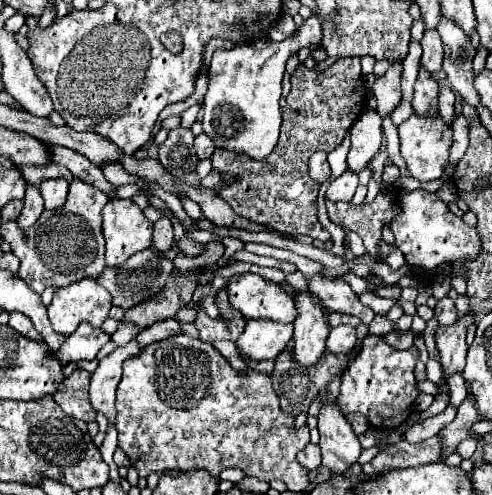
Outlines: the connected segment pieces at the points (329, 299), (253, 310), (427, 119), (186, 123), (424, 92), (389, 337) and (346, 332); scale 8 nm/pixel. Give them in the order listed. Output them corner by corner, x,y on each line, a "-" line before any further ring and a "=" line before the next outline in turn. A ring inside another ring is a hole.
317,274
307,278
307,286
309,286
309,292
315,294
327,310
359,316
363,324
369,324
375,316
375,312
363,306
357,294
351,290
351,286
341,278
325,278
=
239,274
227,284
229,302
247,320
273,320
273,322
293,322
295,320
295,300
281,286
261,278
259,274
=
413,112
403,124
399,124
399,140
401,140
401,156
405,158
413,178
417,178
419,182
441,178
443,166
449,158
449,148
453,144
451,124
443,122
441,116
419,116
=
196,104
189,109
187,109
185,112
181,114
181,124
180,126
184,128
191,128
191,126
196,122
197,115
199,113
201,106
199,104
=
419,66
419,76
413,86
413,110
419,114
437,114
437,90
439,84
435,78
=
408,331
408,335
400,334
400,337
397,334
389,333
384,335
383,339
394,348
400,350
407,350
413,345
413,334
411,331
=
341,324
337,328
331,328
331,334
327,338
327,350
333,354
349,354
355,346
355,328
349,324

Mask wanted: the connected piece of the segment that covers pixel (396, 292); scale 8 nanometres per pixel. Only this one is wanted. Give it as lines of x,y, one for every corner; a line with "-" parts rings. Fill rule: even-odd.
371,278
367,279
367,283
372,292
377,296
394,300
400,298
402,290
396,284
392,285
391,287
378,287
378,285
375,284

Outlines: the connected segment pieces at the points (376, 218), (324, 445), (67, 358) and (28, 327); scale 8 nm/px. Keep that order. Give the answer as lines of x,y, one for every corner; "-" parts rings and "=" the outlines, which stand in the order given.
389,186
375,198
375,202
363,206
347,206
343,202
335,204
326,199
325,206
329,220
337,226
355,232
363,240
371,260
381,262
381,252
379,252
379,244
383,242
381,230
383,226
391,224
391,220
401,212
399,188
=
321,388
317,394
321,408
319,408
319,432
321,432
321,452
323,452
323,466
335,474
343,474
361,454
359,440
337,408
337,400
327,396
327,388
=
83,322
73,334
69,334
65,338
65,342
57,348
51,350
49,354
59,360
59,364
69,364
69,362
79,362
79,360
95,360
97,352
109,342
111,338
101,332
101,330
93,330
91,326
87,326
87,322
=
13,312
11,314
11,318
9,318
9,326
13,328
13,330
17,330
21,336
27,336
27,338
31,338
31,340
43,340
41,338
41,334
33,328
33,324
31,324
31,320
27,318
27,316
23,316
23,314
19,314
19,312

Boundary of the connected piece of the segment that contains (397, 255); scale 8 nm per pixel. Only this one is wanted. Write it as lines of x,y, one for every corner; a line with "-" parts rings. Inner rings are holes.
395,249
387,256
385,264
387,264
391,270
399,270
399,268
405,266
405,258
400,250

